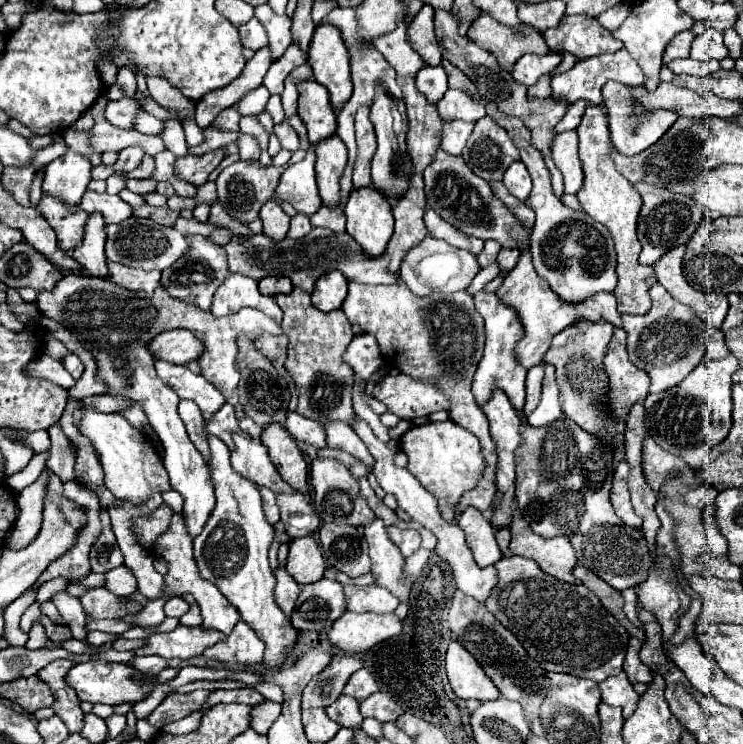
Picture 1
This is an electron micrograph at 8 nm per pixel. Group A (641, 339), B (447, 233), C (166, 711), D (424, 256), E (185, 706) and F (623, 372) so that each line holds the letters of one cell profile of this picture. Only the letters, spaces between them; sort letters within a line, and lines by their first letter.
A
B
C E
D
F

